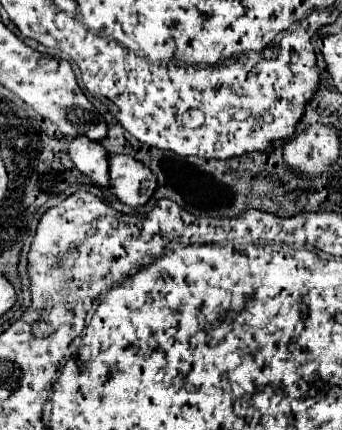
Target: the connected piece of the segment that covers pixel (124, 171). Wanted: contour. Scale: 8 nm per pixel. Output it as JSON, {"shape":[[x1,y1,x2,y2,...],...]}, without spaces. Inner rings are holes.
{"shape":[[110,155,110,191,130,207,142,207,154,195,158,181,146,165,128,155]]}

